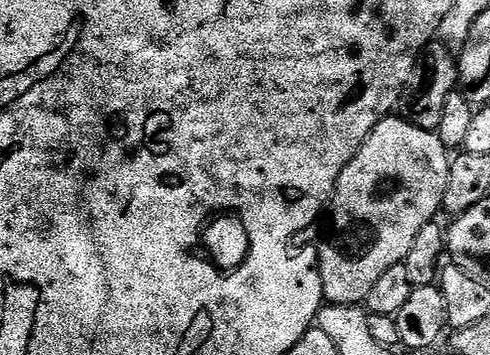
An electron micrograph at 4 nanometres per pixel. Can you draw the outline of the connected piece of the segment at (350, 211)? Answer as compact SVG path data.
M392 114L383 120L365 138L361 150L341 170L337 178L335 192L325 212L327 233L323 241L317 244L319 250L319 273L323 298L329 304L362 305L369 298L369 290L392 266L402 264L409 254L421 226L440 215L445 198L445 186L449 186L449 170L452 157L448 148L436 133L421 130L416 124L410 124L405 118L398 120Z

